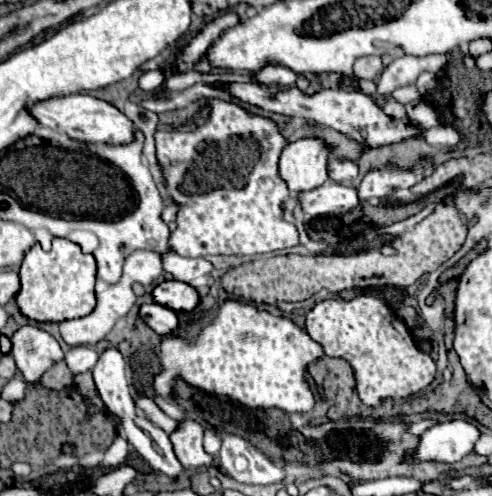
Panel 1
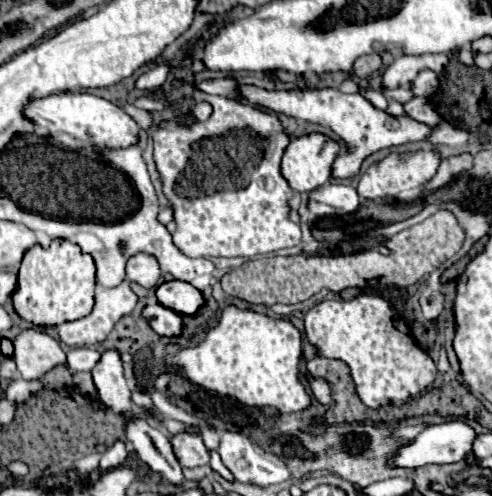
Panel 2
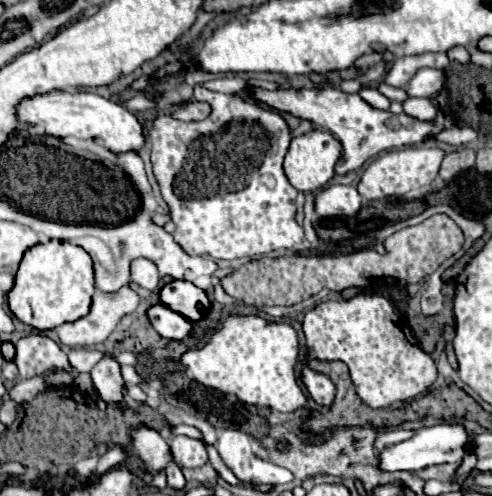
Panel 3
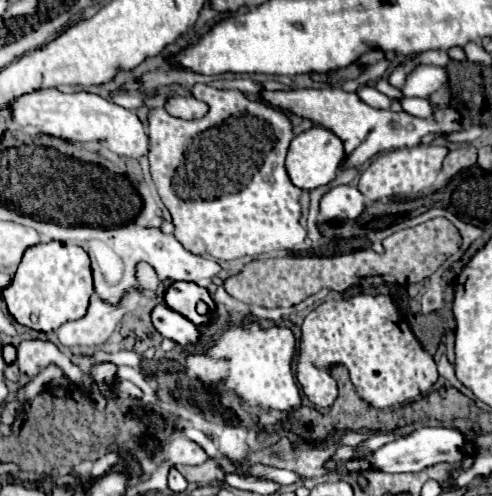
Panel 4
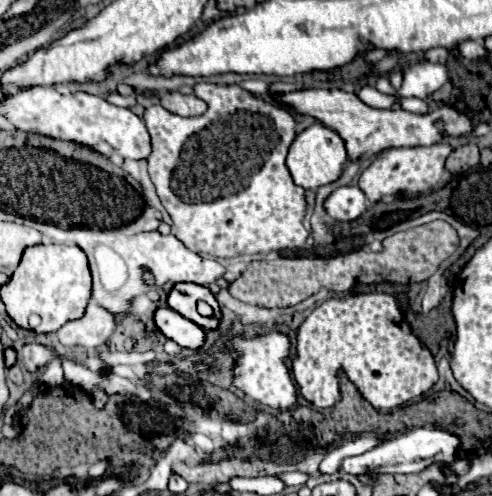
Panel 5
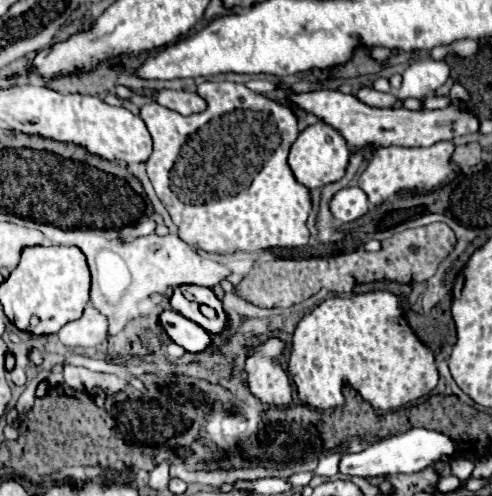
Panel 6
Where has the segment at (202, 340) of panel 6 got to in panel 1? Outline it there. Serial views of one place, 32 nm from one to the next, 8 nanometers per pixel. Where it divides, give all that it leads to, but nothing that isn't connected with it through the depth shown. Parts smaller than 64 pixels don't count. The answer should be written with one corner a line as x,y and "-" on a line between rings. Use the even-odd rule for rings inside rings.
142,304
140,310
138,310
140,318
160,336
166,336
166,334
172,334
178,326
178,318
176,318
176,312
172,312
170,308
164,308
162,304

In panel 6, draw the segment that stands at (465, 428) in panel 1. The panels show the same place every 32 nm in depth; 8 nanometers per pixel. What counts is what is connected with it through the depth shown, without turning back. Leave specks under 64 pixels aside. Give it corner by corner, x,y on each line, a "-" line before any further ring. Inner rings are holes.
412,428
404,434
390,436
384,440
374,442
370,448
366,448
360,454
348,454
340,460
340,474
346,476
362,476
362,478
372,478
372,476
382,476
382,474
412,474
428,468
436,460
450,460
454,454
456,442
436,430
428,428

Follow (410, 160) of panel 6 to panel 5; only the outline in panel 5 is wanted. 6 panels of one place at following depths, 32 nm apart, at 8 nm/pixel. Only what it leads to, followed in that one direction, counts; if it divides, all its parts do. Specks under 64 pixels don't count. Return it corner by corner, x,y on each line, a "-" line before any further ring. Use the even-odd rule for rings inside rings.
434,144
426,148
390,148
380,152
370,166
360,174
358,186
366,194
366,198
374,204
384,196
392,194
424,194
432,190
440,176
444,174
444,160
452,148
448,144

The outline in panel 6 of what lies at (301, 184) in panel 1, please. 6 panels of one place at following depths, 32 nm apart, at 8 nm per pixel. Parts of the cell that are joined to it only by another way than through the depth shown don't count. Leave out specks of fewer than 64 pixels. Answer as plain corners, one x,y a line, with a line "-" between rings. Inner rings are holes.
312,124
308,126
304,132
300,132
300,136
296,138
296,142
290,148
290,156
288,156
288,166
296,178
296,182
300,182
306,188
322,188
330,182
336,182
344,176
346,166
348,166
348,146
344,144
344,140
340,140
340,134
334,128
328,128
328,124

